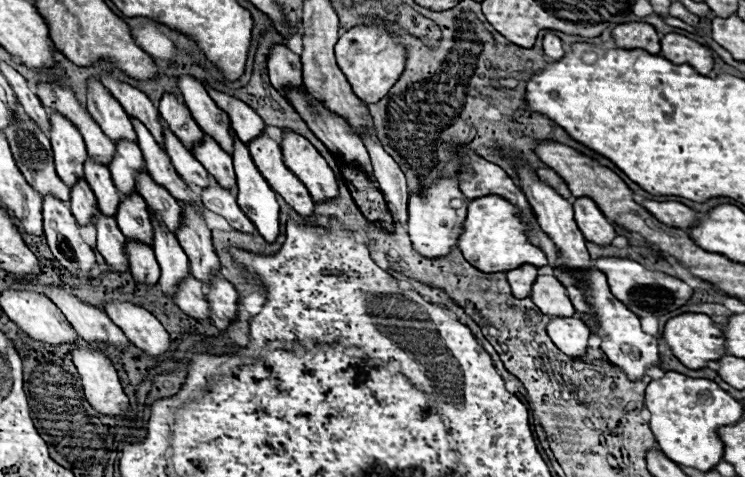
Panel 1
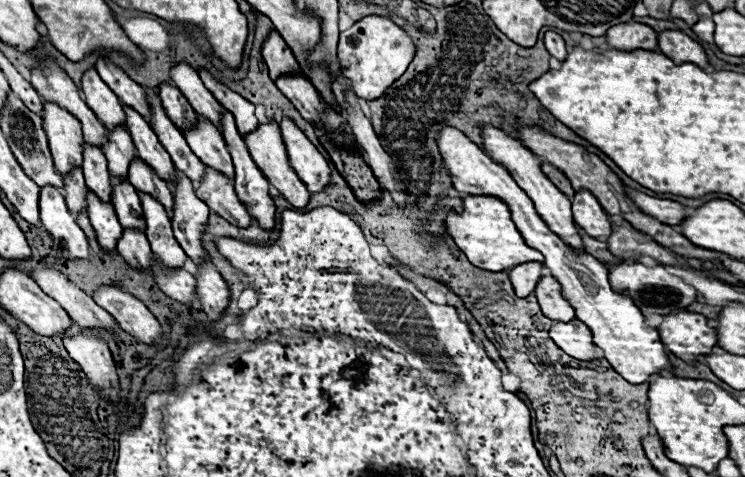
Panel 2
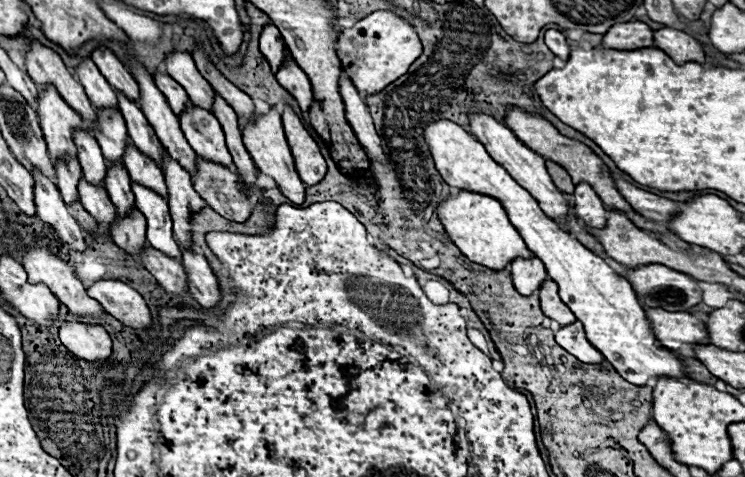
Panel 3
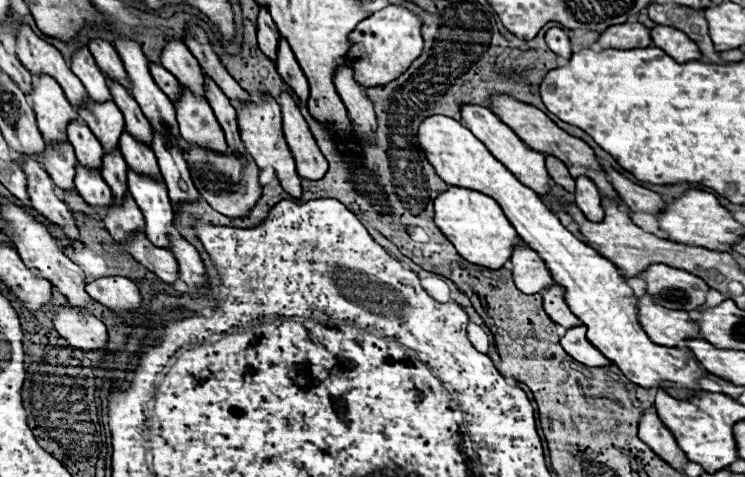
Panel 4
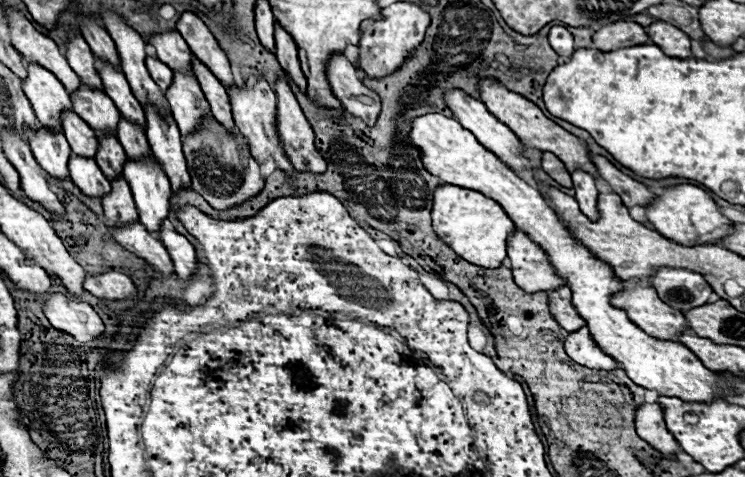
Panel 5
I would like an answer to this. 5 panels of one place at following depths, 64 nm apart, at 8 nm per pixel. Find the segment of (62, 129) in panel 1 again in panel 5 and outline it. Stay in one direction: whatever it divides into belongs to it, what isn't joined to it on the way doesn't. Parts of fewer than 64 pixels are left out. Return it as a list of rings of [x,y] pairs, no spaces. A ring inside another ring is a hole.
[[[24,62],[28,76],[22,80],[24,92],[36,112],[36,118],[46,128],[60,128],[60,114],[62,110],[70,110],[70,96],[66,88],[40,64]]]

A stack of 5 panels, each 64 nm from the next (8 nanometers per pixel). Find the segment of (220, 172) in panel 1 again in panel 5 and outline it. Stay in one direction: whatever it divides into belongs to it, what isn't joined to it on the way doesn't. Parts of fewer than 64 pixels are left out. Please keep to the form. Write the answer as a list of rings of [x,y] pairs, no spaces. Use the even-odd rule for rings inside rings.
[[[174,72],[172,86],[166,90],[166,100],[182,136],[190,134],[200,124],[200,118],[208,112],[208,102],[198,80],[188,72]]]

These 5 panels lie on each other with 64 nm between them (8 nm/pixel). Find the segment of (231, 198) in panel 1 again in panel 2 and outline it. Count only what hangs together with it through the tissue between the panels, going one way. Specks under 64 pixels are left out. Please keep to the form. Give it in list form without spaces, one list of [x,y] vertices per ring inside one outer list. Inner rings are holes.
[[[206,166],[202,182],[198,182],[196,186],[196,196],[202,198],[212,212],[220,214],[230,224],[246,228],[252,220],[234,192],[234,180],[224,176],[222,172],[216,172],[214,168]]]

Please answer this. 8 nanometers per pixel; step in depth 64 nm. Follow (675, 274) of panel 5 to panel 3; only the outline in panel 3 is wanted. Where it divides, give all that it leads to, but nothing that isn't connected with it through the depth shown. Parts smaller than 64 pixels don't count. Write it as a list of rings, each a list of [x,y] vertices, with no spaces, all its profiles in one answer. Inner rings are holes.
[[[648,264],[628,270],[624,278],[630,280],[642,306],[680,312],[702,302],[700,284],[688,274],[680,274],[664,264]]]

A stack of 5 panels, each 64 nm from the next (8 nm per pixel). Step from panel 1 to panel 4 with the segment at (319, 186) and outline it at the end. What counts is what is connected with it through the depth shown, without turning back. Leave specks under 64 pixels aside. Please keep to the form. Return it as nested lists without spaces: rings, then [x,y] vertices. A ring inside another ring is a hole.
[[[282,92],[278,102],[282,108],[284,138],[294,156],[298,174],[308,180],[320,180],[328,170],[328,162],[320,154],[316,140],[304,120],[304,116],[300,114],[300,108],[296,106],[294,98],[288,92]]]

